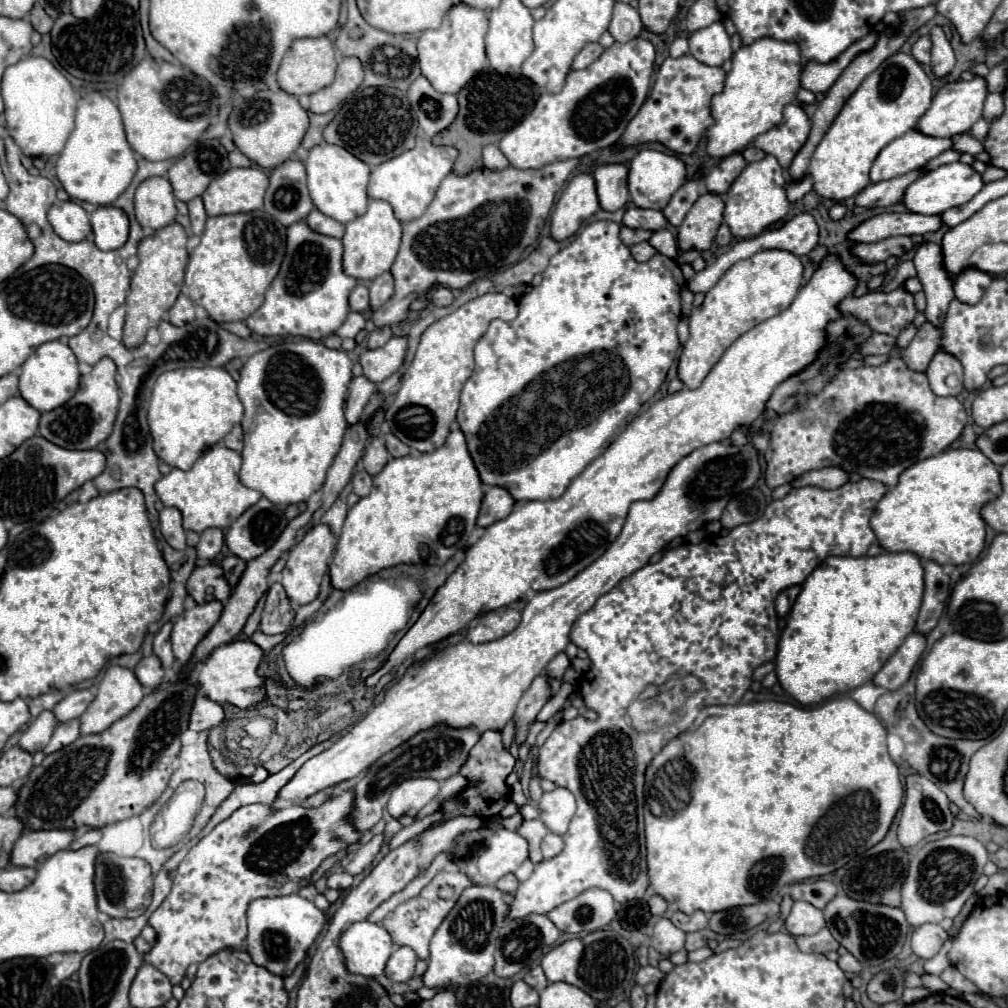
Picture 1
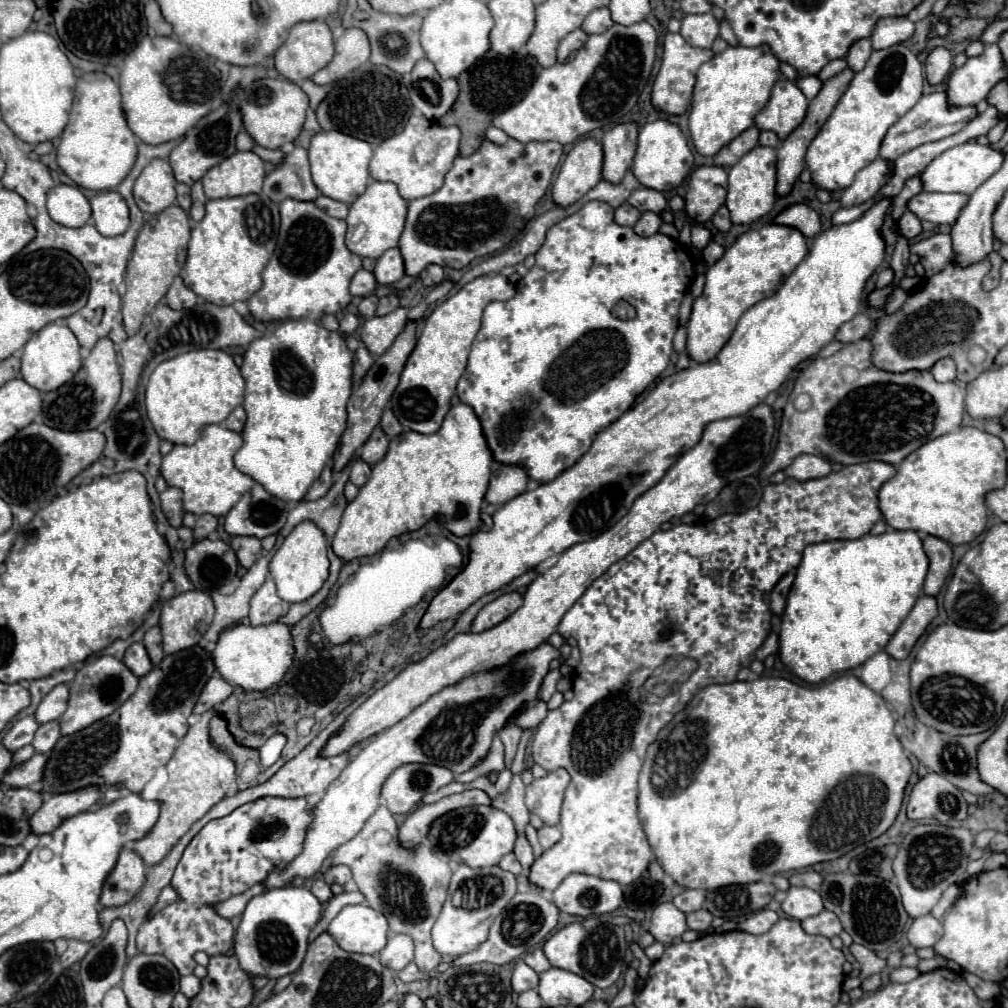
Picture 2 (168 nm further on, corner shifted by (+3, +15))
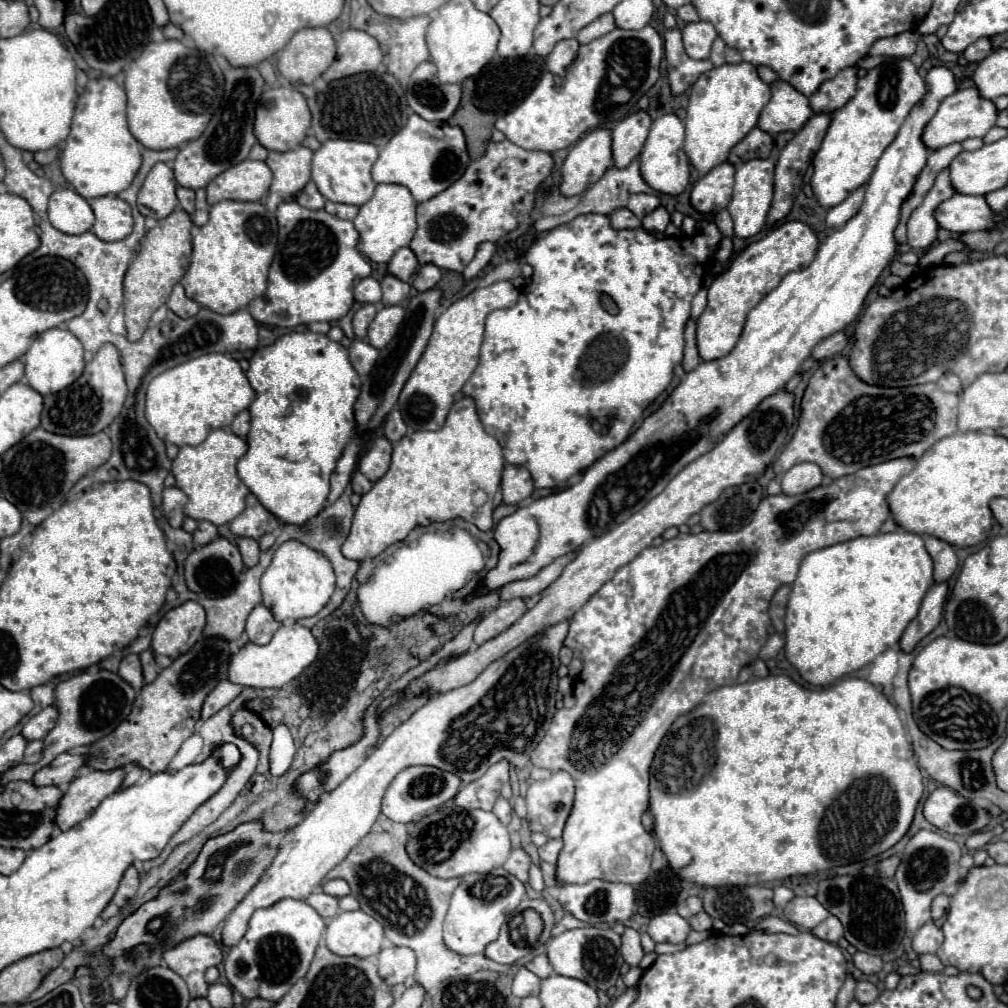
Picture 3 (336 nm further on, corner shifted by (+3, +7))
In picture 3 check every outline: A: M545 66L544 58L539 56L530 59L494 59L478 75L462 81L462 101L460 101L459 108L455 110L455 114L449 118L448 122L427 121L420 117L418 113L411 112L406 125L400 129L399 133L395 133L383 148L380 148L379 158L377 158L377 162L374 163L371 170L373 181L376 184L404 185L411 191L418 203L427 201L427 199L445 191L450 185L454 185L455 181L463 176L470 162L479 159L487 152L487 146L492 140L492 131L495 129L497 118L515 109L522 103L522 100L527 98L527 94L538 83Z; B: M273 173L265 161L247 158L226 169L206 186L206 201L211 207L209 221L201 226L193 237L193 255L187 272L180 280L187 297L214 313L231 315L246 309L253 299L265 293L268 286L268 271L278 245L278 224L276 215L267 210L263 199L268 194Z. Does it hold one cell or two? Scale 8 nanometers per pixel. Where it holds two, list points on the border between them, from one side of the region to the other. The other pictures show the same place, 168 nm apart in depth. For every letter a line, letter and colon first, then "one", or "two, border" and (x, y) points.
A: two, border (447, 122), (458, 126), (464, 134), (467, 154), (471, 160)
B: two, border (262, 201), (225, 199), (213, 205)

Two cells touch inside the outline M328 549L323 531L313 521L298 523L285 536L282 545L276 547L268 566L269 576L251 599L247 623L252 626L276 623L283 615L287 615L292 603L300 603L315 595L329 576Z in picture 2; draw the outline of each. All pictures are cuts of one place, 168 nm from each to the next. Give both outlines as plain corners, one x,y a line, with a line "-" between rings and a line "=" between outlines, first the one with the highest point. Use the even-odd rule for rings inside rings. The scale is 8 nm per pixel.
305,520
298,523
289,535
285,536
282,545
276,547
268,566
269,575
276,583
276,591
287,603
300,603
315,595
329,576
330,562
327,558
328,544
323,531
313,523
=
269,575
262,587
252,597
246,621
252,626
276,623
283,615
287,615
290,607
291,604
279,597
276,583

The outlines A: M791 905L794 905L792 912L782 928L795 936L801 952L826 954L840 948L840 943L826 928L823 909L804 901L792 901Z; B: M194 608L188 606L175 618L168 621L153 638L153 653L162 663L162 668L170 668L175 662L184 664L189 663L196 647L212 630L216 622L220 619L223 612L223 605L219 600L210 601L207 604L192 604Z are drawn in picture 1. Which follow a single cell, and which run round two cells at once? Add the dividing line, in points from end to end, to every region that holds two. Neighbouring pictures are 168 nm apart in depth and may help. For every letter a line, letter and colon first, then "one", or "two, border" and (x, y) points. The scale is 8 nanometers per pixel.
A: two, border (825, 927), (822, 927), (816, 933), (802, 934), (795, 937)
B: two, border (173, 620), (169, 642), (175, 661)

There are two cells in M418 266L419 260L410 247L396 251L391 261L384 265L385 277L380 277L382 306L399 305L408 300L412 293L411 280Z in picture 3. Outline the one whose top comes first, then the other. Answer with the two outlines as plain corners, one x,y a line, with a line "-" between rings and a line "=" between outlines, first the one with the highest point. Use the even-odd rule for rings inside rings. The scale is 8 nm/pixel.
406,246
396,251
391,261
384,265
384,271
394,274
397,278
402,278
405,282
411,282
418,266
420,264
414,250
=
385,272
380,277
382,288
382,306
399,305
405,303
412,293
411,282
405,282
394,274

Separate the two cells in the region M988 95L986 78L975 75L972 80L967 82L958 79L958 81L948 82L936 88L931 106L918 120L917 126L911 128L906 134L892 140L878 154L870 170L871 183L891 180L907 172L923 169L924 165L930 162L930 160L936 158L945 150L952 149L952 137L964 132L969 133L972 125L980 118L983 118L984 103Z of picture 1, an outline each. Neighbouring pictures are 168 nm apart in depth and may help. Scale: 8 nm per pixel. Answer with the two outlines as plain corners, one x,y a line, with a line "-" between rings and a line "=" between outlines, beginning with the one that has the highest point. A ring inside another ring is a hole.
974,75
974,78
967,82
961,79
948,82
936,88
931,106
918,120
916,128
928,136
938,136
940,138
955,137
964,132
969,133
972,125
980,118
983,118
984,103
988,95
988,84
986,78
982,78
982,76
=
916,127
911,128
881,150
870,170
870,181
878,183
923,169
930,160
952,149
952,145
952,137
928,136

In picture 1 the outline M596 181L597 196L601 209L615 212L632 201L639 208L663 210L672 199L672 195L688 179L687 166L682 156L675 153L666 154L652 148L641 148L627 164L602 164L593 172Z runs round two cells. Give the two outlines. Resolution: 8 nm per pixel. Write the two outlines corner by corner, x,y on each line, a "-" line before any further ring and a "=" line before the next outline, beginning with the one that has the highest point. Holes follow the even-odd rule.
644,147
629,162
628,189
633,205
639,208
663,210
687,179
686,163
683,162
682,156
675,153
666,154
=
602,164
593,172
601,209
615,212
631,201
628,189
629,165

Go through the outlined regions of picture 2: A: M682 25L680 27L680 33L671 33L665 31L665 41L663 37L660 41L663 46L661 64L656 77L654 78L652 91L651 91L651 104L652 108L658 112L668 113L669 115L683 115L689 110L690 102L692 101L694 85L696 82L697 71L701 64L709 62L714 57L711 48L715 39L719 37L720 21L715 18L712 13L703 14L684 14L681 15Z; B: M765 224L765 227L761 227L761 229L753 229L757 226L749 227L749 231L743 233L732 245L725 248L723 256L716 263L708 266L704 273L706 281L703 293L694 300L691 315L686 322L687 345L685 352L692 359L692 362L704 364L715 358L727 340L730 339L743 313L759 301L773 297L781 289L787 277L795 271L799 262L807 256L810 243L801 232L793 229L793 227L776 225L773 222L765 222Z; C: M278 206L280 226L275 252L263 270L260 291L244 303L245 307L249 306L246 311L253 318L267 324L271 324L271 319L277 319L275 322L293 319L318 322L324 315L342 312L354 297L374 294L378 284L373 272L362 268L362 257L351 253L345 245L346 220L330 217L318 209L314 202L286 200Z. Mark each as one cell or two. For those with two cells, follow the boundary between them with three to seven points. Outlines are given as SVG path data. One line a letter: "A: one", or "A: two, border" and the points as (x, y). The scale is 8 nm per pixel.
A: two, border (679, 34), (693, 46), (710, 48)
B: one
C: two, border (361, 268), (352, 275), (349, 281), (349, 293), (353, 297)

